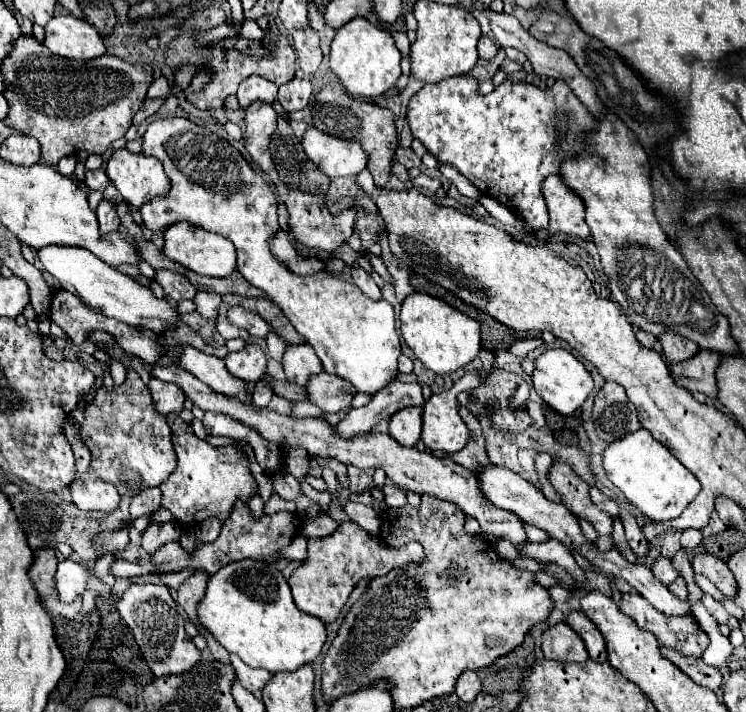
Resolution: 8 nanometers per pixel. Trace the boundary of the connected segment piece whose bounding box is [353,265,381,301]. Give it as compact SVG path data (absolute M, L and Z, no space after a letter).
M353 267L353 283L373 301L379 301L381 299L381 289L377 287L377 283L371 279L369 273L365 273L361 267Z

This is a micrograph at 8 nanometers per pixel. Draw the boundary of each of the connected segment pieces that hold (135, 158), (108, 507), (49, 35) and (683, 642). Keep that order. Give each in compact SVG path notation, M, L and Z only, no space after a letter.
M119 149L109 157L105 173L135 211L155 197L167 195L171 189L169 177L155 157L129 153L127 149Z
M89 467L85 475L79 475L71 483L71 501L81 511L109 513L119 505L119 493L111 483L99 479L99 475Z
M73 15L53 17L45 27L45 47L69 59L95 59L105 55L105 45L99 31L89 25L85 19L77 19Z
M623 593L623 595L621 595L621 609L623 609L623 613L631 615L641 629L651 631L663 647L675 649L675 651L679 651L681 655L701 657L703 651L705 651L707 645L709 645L707 633L699 627L697 619L695 619L693 615L683 615L683 617L681 617L681 615L665 615L665 613L659 613L659 611L657 611L643 595L639 595L639 593Z

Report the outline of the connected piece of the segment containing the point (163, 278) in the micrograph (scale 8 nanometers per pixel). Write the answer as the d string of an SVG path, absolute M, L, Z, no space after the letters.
M159 269L155 275L157 283L163 287L165 295L171 297L173 301L181 301L181 299L193 299L197 289L189 283L189 279L181 273L175 271L167 271L167 269Z

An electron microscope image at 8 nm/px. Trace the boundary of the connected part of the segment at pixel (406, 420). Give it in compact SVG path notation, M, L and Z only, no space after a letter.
M407 407L391 417L389 435L405 447L415 447L417 441L421 439L421 427L423 427L423 409Z

